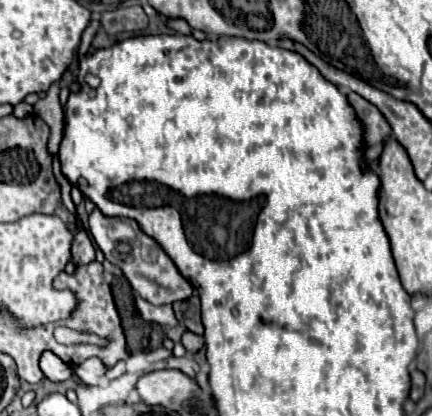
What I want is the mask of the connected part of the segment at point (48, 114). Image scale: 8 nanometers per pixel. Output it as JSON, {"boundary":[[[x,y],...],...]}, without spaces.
{"boundary":[[[52,84],[46,98],[38,100],[34,104],[34,112],[50,126],[52,134],[50,134],[50,142],[48,142],[48,150],[52,152],[52,156],[58,152],[60,142],[62,142],[62,132],[64,132],[64,112],[58,100],[58,84]]]}

